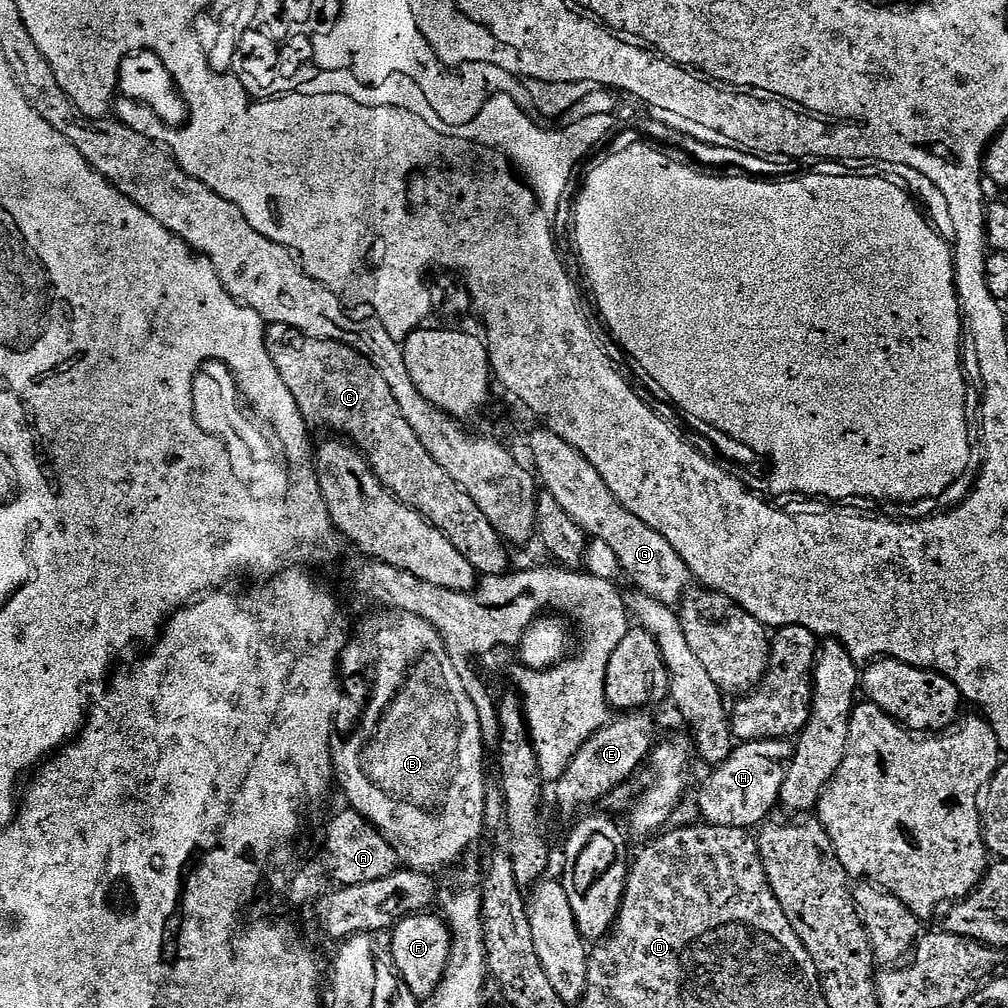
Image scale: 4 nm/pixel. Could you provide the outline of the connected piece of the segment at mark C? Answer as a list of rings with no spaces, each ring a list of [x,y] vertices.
[[[268,324],[265,327],[264,350],[270,354],[282,382],[286,384],[286,390],[290,390],[294,402],[298,402],[298,410],[307,424],[313,429],[329,428],[332,431],[329,433],[351,441],[367,460],[380,485],[430,521],[481,577],[502,576],[509,571],[509,545],[494,530],[494,526],[490,526],[486,514],[474,506],[470,494],[466,494],[456,480],[450,478],[450,474],[446,474],[446,470],[442,470],[442,466],[438,466],[430,454],[426,454],[418,436],[414,430],[410,430],[410,422],[402,418],[402,410],[398,410],[398,402],[394,402],[394,394],[390,394],[386,378],[382,378],[382,374],[365,356],[337,340],[321,340],[312,334],[297,334],[293,328],[281,324]]]

